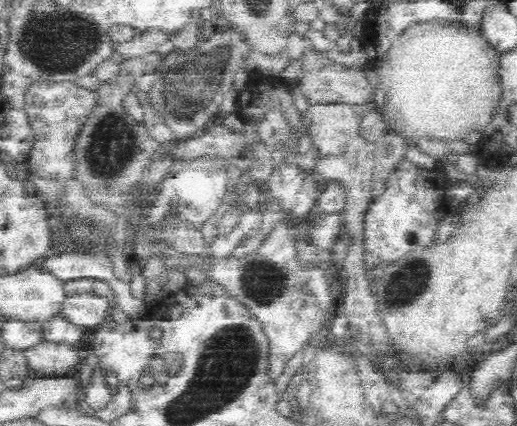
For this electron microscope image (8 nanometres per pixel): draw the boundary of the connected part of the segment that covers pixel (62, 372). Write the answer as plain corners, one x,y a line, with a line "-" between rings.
41,342
23,352
30,379
77,375
84,350
63,343

